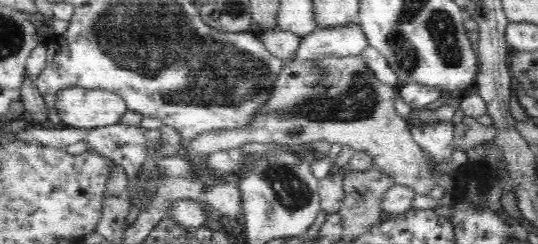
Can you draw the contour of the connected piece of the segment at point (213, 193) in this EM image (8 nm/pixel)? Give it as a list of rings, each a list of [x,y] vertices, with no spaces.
[[[238,181],[232,183],[221,183],[215,187],[205,189],[199,201],[211,205],[213,209],[219,210],[223,216],[228,216],[236,220],[241,219],[241,190],[238,186]]]

